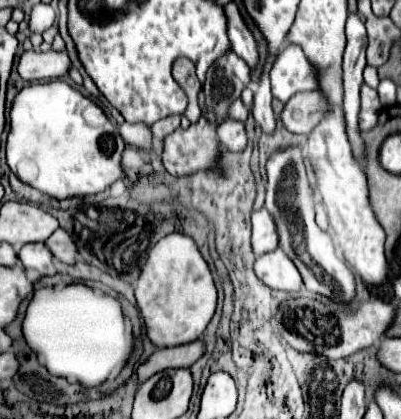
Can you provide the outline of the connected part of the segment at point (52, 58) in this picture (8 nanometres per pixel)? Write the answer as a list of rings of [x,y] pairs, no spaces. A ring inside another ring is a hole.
[[[28,50],[18,60],[18,74],[22,80],[54,80],[68,74],[70,58],[66,52]]]

